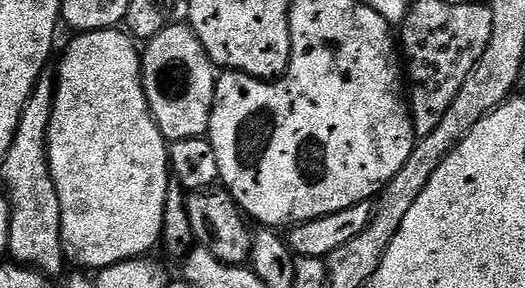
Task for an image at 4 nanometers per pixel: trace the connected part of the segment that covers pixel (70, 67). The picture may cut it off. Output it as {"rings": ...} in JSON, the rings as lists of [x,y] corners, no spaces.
{"rings":[[[102,28],[100,32],[81,32],[74,37],[76,40],[68,46],[63,52],[63,61],[59,64],[59,72],[57,71],[57,83],[55,85],[55,105],[53,106],[53,118],[51,119],[51,125],[47,131],[47,163],[51,169],[51,177],[55,183],[55,189],[57,190],[57,198],[59,199],[59,205],[61,206],[61,222],[63,223],[63,229],[61,230],[61,238],[63,239],[63,255],[68,261],[71,260],[83,270],[98,270],[100,268],[108,268],[113,266],[117,262],[125,262],[126,260],[134,260],[136,258],[143,258],[148,255],[147,252],[151,247],[160,243],[163,235],[163,215],[165,214],[165,198],[167,197],[167,189],[169,187],[169,165],[167,163],[167,149],[169,144],[162,136],[161,130],[155,124],[155,120],[151,114],[149,102],[146,100],[146,92],[143,89],[143,74],[141,61],[141,52],[137,47],[136,41],[132,39],[126,31],[116,30],[115,28]]]}

